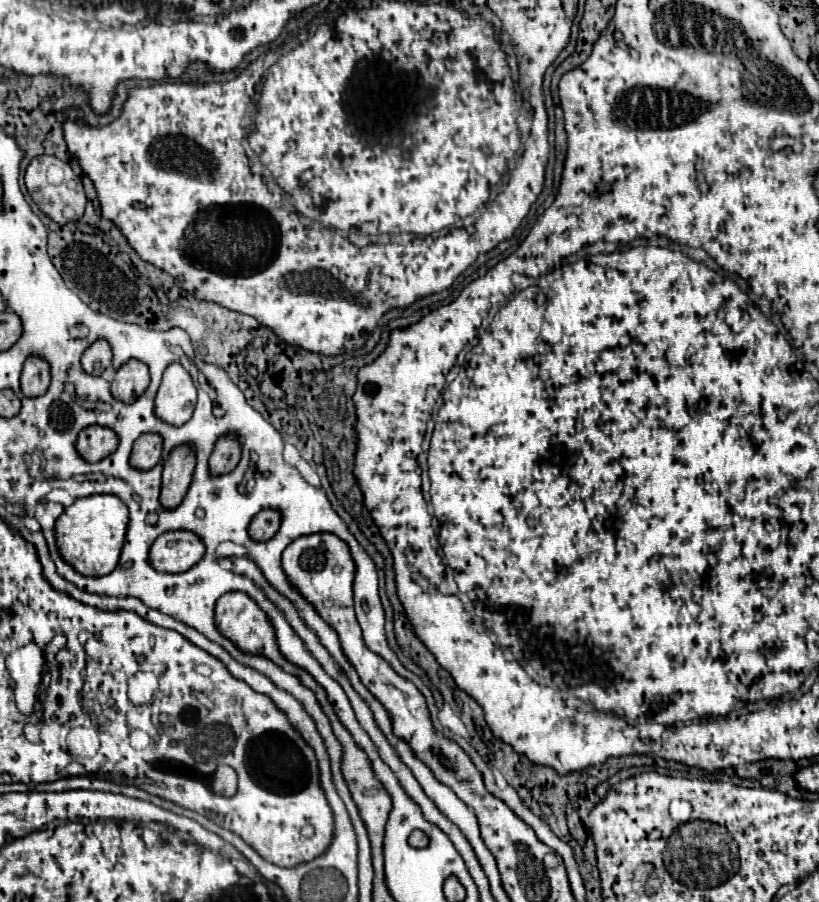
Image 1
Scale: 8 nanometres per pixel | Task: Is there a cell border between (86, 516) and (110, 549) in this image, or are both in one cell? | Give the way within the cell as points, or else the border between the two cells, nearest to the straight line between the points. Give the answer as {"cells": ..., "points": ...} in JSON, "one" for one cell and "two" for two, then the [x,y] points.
{"cells":"one","points":[[82,528],[104,545]]}

